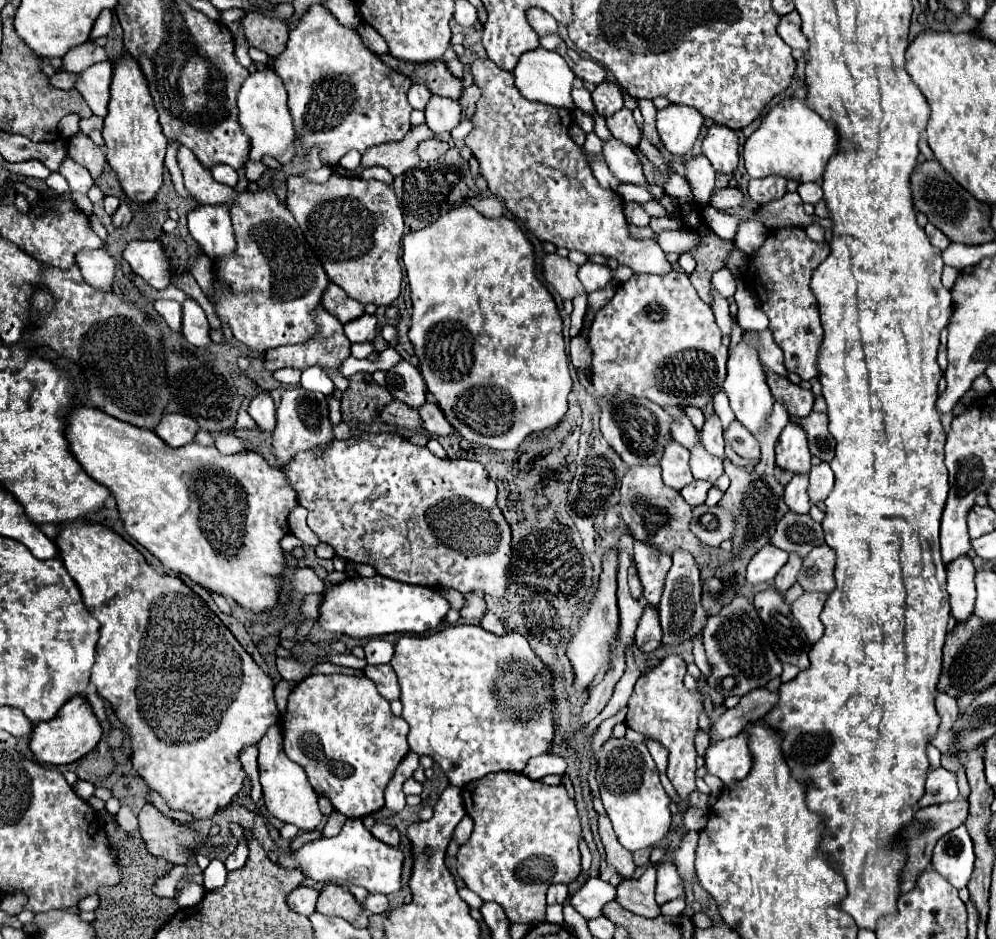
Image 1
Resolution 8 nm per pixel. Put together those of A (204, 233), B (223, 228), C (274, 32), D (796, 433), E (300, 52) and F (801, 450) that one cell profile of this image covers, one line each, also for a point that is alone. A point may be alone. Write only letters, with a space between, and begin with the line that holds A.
A B
C
D F
E

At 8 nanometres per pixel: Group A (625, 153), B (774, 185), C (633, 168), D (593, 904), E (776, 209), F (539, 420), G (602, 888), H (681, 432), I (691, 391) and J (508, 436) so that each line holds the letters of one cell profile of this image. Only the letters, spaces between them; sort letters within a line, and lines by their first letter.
A C
B
D G
E
F J
H
I

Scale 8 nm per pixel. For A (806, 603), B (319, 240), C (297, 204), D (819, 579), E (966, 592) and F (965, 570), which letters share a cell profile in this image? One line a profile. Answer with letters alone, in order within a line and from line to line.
A
B C
D
E F

